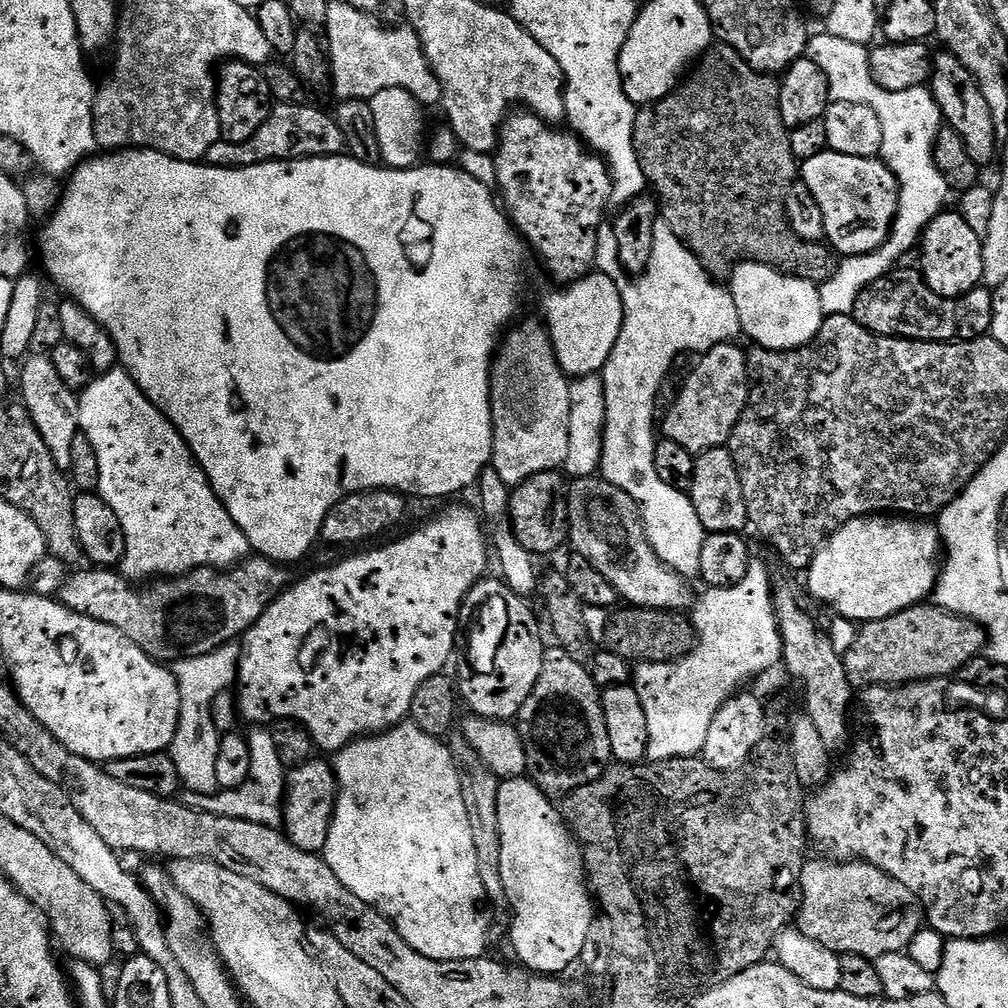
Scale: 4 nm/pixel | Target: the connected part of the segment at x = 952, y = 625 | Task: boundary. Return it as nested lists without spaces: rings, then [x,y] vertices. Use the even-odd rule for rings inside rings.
[[[921,602],[886,618],[867,621],[842,659],[853,689],[863,690],[955,677],[966,662],[985,651],[987,643],[987,632],[974,621],[955,616],[935,602]]]

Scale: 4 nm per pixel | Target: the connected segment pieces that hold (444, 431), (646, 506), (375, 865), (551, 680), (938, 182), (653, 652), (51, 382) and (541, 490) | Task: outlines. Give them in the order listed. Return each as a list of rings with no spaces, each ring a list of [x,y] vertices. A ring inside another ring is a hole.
[[[121,148],[121,149],[119,149],[119,150],[116,150],[116,151],[113,151],[113,152],[112,152],[112,153],[111,153],[111,154],[96,154],[96,155],[93,155],[93,156],[92,156],[92,157],[91,157],[91,158],[89,158],[89,159],[87,159],[87,160],[85,160],[85,161],[84,161],[84,163],[82,163],[82,164],[78,164],[78,165],[76,165],[76,171],[75,171],[75,172],[73,172],[73,173],[71,173],[71,176],[70,176],[70,179],[69,179],[69,180],[68,180],[68,181],[67,181],[67,183],[68,183],[68,182],[69,182],[69,184],[68,184],[68,188],[67,188],[67,184],[66,184],[66,187],[65,187],[65,188],[64,188],[64,189],[63,189],[63,192],[62,192],[62,195],[61,195],[61,197],[60,197],[60,202],[59,202],[59,204],[57,204],[57,206],[56,206],[56,211],[55,211],[55,212],[53,212],[53,213],[52,213],[52,215],[51,215],[51,217],[50,217],[50,219],[49,219],[49,220],[48,220],[48,221],[47,221],[47,223],[45,223],[45,224],[44,224],[44,225],[43,225],[43,227],[41,227],[41,228],[44,228],[44,227],[45,227],[45,228],[44,228],[44,229],[42,229],[42,230],[41,230],[41,232],[40,232],[40,256],[41,256],[41,258],[42,258],[42,259],[44,259],[44,268],[45,268],[45,270],[46,270],[46,271],[48,271],[48,276],[49,276],[49,278],[50,278],[50,279],[52,279],[52,280],[53,280],[53,282],[54,282],[54,283],[56,283],[56,284],[57,284],[57,286],[58,286],[58,287],[60,287],[60,288],[61,288],[61,290],[62,290],[62,291],[64,291],[64,292],[65,292],[65,293],[64,293],[64,294],[63,294],[63,295],[64,295],[64,296],[65,296],[65,297],[67,297],[67,299],[70,299],[70,300],[72,300],[72,301],[74,301],[74,303],[75,303],[75,304],[77,304],[77,305],[78,305],[78,306],[82,306],[82,307],[83,307],[83,308],[84,308],[84,309],[85,309],[85,310],[86,310],[86,314],[90,314],[90,318],[94,318],[94,319],[95,319],[95,320],[96,320],[96,321],[97,321],[97,322],[98,322],[98,323],[100,323],[100,324],[101,324],[101,326],[103,326],[103,328],[104,328],[104,329],[105,329],[105,330],[107,330],[107,331],[108,331],[108,333],[109,333],[109,334],[110,334],[110,338],[111,338],[111,339],[112,339],[112,341],[113,341],[113,342],[114,342],[114,346],[115,346],[115,347],[116,347],[116,355],[117,355],[117,357],[118,357],[118,364],[119,364],[119,367],[121,367],[121,368],[123,368],[123,369],[124,369],[124,371],[125,371],[125,372],[127,372],[127,374],[128,374],[128,376],[129,376],[129,377],[130,377],[130,378],[131,378],[131,379],[132,379],[132,380],[133,380],[133,381],[134,381],[134,383],[135,383],[135,384],[137,384],[137,386],[139,386],[139,387],[140,387],[140,389],[141,389],[141,390],[142,390],[142,394],[146,394],[146,398],[147,398],[147,399],[148,399],[148,400],[149,400],[149,401],[150,401],[150,402],[151,402],[151,403],[152,403],[152,404],[153,404],[153,406],[154,406],[154,407],[156,407],[156,408],[157,408],[157,410],[158,410],[158,411],[159,411],[159,412],[163,412],[163,413],[164,413],[164,416],[165,416],[165,417],[166,417],[166,419],[167,419],[167,420],[169,420],[169,422],[171,422],[171,423],[172,423],[172,424],[173,424],[173,426],[174,426],[174,427],[175,427],[175,428],[176,428],[176,429],[177,429],[177,430],[178,430],[178,434],[179,434],[179,435],[180,435],[180,436],[181,436],[181,437],[182,437],[182,438],[183,438],[183,439],[184,439],[184,440],[185,440],[185,442],[186,442],[186,443],[187,443],[187,444],[188,444],[188,449],[190,449],[190,450],[191,450],[191,452],[192,452],[192,453],[193,453],[193,454],[194,454],[194,458],[195,458],[195,459],[196,459],[196,461],[197,461],[197,462],[198,462],[198,463],[200,463],[200,465],[201,465],[201,466],[202,466],[202,470],[203,470],[203,471],[204,471],[204,473],[206,473],[206,474],[207,474],[207,475],[208,475],[208,481],[209,481],[209,482],[210,482],[210,486],[211,486],[211,487],[212,487],[212,489],[213,489],[213,490],[214,490],[214,494],[215,494],[215,495],[216,495],[216,497],[218,497],[218,498],[219,498],[219,500],[220,500],[220,501],[221,501],[221,502],[222,502],[222,506],[226,506],[226,510],[227,510],[227,511],[228,511],[228,513],[229,513],[229,514],[230,514],[230,518],[234,518],[234,522],[235,522],[235,523],[236,523],[236,525],[237,525],[237,526],[238,526],[238,530],[242,530],[242,534],[246,534],[246,538],[247,538],[247,539],[248,539],[248,546],[249,546],[249,549],[251,549],[251,551],[252,551],[252,552],[253,552],[253,553],[255,553],[255,555],[257,555],[257,556],[264,556],[264,557],[266,557],[266,558],[267,558],[267,560],[275,560],[275,561],[276,561],[276,563],[278,563],[278,564],[282,564],[282,565],[285,565],[285,566],[292,566],[292,563],[294,563],[294,562],[295,562],[295,560],[300,560],[300,559],[302,559],[302,558],[303,558],[303,556],[304,556],[304,555],[306,555],[306,554],[307,554],[307,552],[308,552],[308,551],[310,551],[310,550],[311,550],[311,548],[312,548],[312,547],[314,547],[314,546],[315,546],[315,544],[316,544],[316,540],[317,540],[317,544],[318,544],[318,541],[319,541],[319,540],[320,540],[320,539],[321,539],[321,535],[320,535],[320,531],[321,531],[321,530],[322,530],[322,526],[323,526],[323,525],[324,525],[324,519],[325,519],[325,518],[326,518],[326,514],[330,514],[330,510],[334,510],[334,506],[338,506],[338,502],[342,502],[342,498],[346,498],[346,497],[347,497],[347,496],[349,496],[349,495],[350,495],[350,494],[354,494],[354,493],[355,493],[355,492],[368,492],[368,491],[369,491],[369,490],[371,490],[371,488],[390,488],[390,489],[392,489],[392,491],[394,491],[394,492],[402,492],[402,493],[405,493],[405,494],[407,494],[407,495],[408,495],[408,496],[409,496],[409,497],[412,497],[412,496],[452,496],[452,495],[454,495],[454,494],[455,494],[455,492],[460,492],[460,491],[462,491],[462,490],[463,490],[463,488],[468,488],[468,487],[470,487],[470,486],[471,486],[471,488],[472,488],[472,487],[473,487],[473,485],[475,485],[475,484],[476,484],[476,483],[477,483],[477,480],[478,480],[478,479],[479,479],[479,477],[480,477],[480,475],[481,475],[481,474],[482,474],[482,472],[483,472],[483,470],[484,470],[484,468],[487,468],[487,467],[489,467],[489,465],[491,465],[491,463],[492,463],[492,403],[491,403],[491,402],[490,402],[490,382],[491,382],[491,381],[492,381],[492,358],[493,358],[493,356],[495,356],[495,355],[496,355],[496,353],[497,353],[497,351],[498,351],[498,345],[499,345],[499,343],[500,343],[500,341],[501,341],[501,339],[502,339],[502,333],[503,333],[503,332],[504,332],[504,331],[505,331],[505,329],[507,329],[507,328],[508,328],[508,327],[509,327],[509,325],[511,325],[511,324],[512,324],[512,323],[513,323],[513,321],[515,321],[515,320],[516,320],[516,319],[517,319],[517,316],[516,316],[516,311],[518,311],[518,310],[519,310],[519,308],[520,308],[520,287],[522,287],[522,286],[523,286],[523,284],[524,284],[524,252],[525,252],[525,253],[526,253],[526,245],[525,245],[525,243],[524,243],[524,241],[523,241],[523,239],[522,239],[522,237],[521,237],[521,235],[520,235],[520,233],[519,233],[519,232],[517,232],[517,231],[516,231],[516,229],[515,229],[515,228],[513,228],[513,227],[512,227],[512,225],[511,225],[511,223],[510,223],[510,221],[509,221],[509,219],[508,219],[508,217],[507,217],[507,215],[505,215],[505,213],[504,213],[504,212],[503,212],[503,211],[502,211],[502,208],[501,208],[501,205],[500,205],[500,204],[499,204],[499,203],[498,203],[498,200],[497,200],[497,197],[496,197],[496,196],[495,196],[495,195],[494,195],[494,192],[493,192],[493,189],[492,189],[492,192],[491,192],[491,190],[490,190],[490,189],[488,189],[488,188],[487,188],[487,186],[486,186],[486,185],[484,185],[484,184],[483,184],[483,182],[482,182],[482,181],[480,181],[480,180],[475,180],[475,178],[474,178],[474,177],[472,177],[472,176],[471,176],[471,174],[470,174],[470,173],[468,173],[468,172],[463,172],[463,170],[462,170],[462,169],[460,169],[460,168],[456,168],[456,167],[457,167],[457,166],[445,166],[445,165],[443,165],[443,164],[433,164],[433,163],[431,163],[431,162],[428,162],[428,163],[425,163],[425,164],[424,164],[424,165],[423,165],[423,166],[417,166],[417,167],[414,167],[414,168],[389,168],[389,167],[387,167],[387,166],[377,166],[377,165],[375,165],[375,164],[363,164],[363,163],[362,163],[362,162],[361,162],[361,160],[353,160],[353,159],[352,159],[352,157],[351,157],[351,155],[348,155],[348,154],[341,154],[341,155],[338,155],[338,156],[319,156],[319,157],[318,157],[318,158],[310,158],[310,159],[309,159],[309,160],[275,160],[275,161],[274,161],[274,162],[266,162],[266,163],[265,163],[265,164],[255,164],[255,165],[254,165],[254,166],[250,166],[250,167],[249,167],[249,168],[214,168],[214,167],[212,167],[212,165],[211,165],[211,164],[209,164],[209,163],[207,163],[207,162],[197,162],[197,163],[195,163],[195,164],[191,164],[191,163],[190,163],[190,162],[186,162],[186,161],[185,161],[185,160],[179,160],[179,159],[178,159],[178,158],[174,158],[174,157],[173,157],[173,156],[167,156],[167,155],[166,155],[166,154],[162,154],[162,153],[161,153],[161,152],[159,152],[159,151],[158,151],[158,150],[150,150],[150,149],[149,149],[149,148]]]
[[[663,222],[657,223],[654,230],[654,250],[650,254],[648,269],[628,283],[632,284],[625,283],[620,290],[624,307],[622,330],[618,334],[618,342],[614,342],[614,350],[610,350],[610,358],[602,373],[606,390],[606,426],[599,475],[634,498],[644,515],[644,529],[654,552],[665,565],[685,579],[692,580],[700,573],[702,542],[706,533],[694,511],[691,495],[674,490],[674,486],[666,486],[666,482],[658,478],[658,470],[654,470],[658,436],[652,433],[652,419],[658,416],[656,395],[662,381],[669,379],[671,372],[668,371],[679,352],[703,354],[714,345],[729,343],[741,335],[738,306],[734,306],[731,291],[720,285],[723,283],[709,277],[699,258]]]
[[[411,722],[396,725],[387,732],[369,734],[359,740],[354,740],[340,749],[334,756],[334,771],[336,773],[336,809],[332,815],[330,834],[326,838],[323,858],[338,874],[340,881],[346,885],[346,890],[354,890],[362,902],[372,908],[377,908],[387,920],[391,920],[398,934],[418,954],[426,954],[426,958],[435,960],[469,960],[485,955],[486,946],[489,947],[488,929],[490,927],[490,912],[486,907],[486,897],[482,878],[478,878],[478,862],[474,855],[474,838],[470,834],[470,821],[466,818],[466,806],[462,803],[462,782],[458,782],[458,770],[454,766],[452,751],[443,739],[426,734],[418,730],[418,726]]]
[[[552,646],[545,651],[542,674],[538,674],[538,682],[534,690],[530,690],[530,698],[526,698],[514,723],[526,746],[527,775],[547,796],[566,797],[578,790],[578,786],[586,786],[586,782],[597,780],[613,763],[610,734],[606,734],[606,714],[602,714],[601,691],[591,671],[585,665],[574,662],[566,650]]]
[[[827,32],[813,35],[808,41],[807,59],[817,62],[830,85],[830,102],[849,102],[870,106],[882,129],[879,157],[899,184],[899,206],[888,241],[878,250],[865,255],[845,257],[830,279],[819,285],[825,315],[844,316],[855,311],[858,294],[878,278],[893,271],[911,249],[919,245],[924,228],[946,207],[950,189],[945,176],[933,160],[933,144],[943,127],[943,116],[927,87],[886,91],[873,82],[869,68],[869,49],[863,45],[836,38]]]
[[[635,606],[622,608],[609,615],[602,644],[607,651],[618,654],[623,660],[666,663],[684,657],[695,647],[697,632],[691,619],[683,611]]]
[[[29,355],[23,361],[22,367],[24,367],[20,372],[20,396],[24,399],[21,400],[22,406],[27,410],[28,417],[34,422],[38,434],[42,434],[42,442],[46,442],[46,450],[50,450],[56,465],[67,470],[70,466],[70,450],[74,447],[74,438],[81,435],[80,401],[77,393],[72,392],[70,386],[66,386],[66,382],[62,382],[62,378],[58,378],[58,373],[54,370],[52,361],[47,355]]]
[[[560,470],[534,474],[524,484],[517,484],[511,489],[509,514],[512,516],[513,533],[518,542],[533,557],[548,556],[559,550],[568,539],[568,489],[569,481]]]

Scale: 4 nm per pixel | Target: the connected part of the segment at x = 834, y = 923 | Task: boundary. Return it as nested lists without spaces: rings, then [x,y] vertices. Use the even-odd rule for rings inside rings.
[[[827,858],[819,859],[809,859],[800,875],[798,888],[802,899],[798,904],[799,932],[840,956],[858,954],[873,962],[882,954],[905,951],[914,934],[918,934],[922,927],[922,909],[916,896],[910,894],[910,890],[906,890],[902,882],[890,878],[883,870],[864,860],[837,862]]]

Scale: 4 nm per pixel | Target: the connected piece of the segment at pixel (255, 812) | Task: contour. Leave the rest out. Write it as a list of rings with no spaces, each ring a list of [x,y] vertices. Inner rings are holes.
[[[253,727],[246,739],[250,750],[250,774],[237,788],[217,790],[207,797],[206,811],[222,818],[242,818],[242,822],[258,822],[258,826],[280,828],[284,823],[284,790],[288,787],[286,765],[278,758],[271,731]]]

